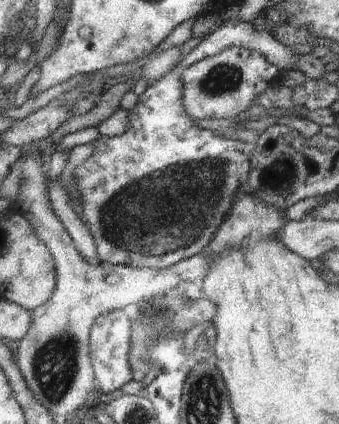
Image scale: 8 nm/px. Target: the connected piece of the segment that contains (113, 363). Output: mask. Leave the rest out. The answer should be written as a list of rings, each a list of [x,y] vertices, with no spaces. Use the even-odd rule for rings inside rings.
[[[123,309],[103,314],[95,322],[91,336],[91,359],[94,361],[101,392],[113,394],[135,380],[131,350],[133,350],[133,320],[125,314]]]

